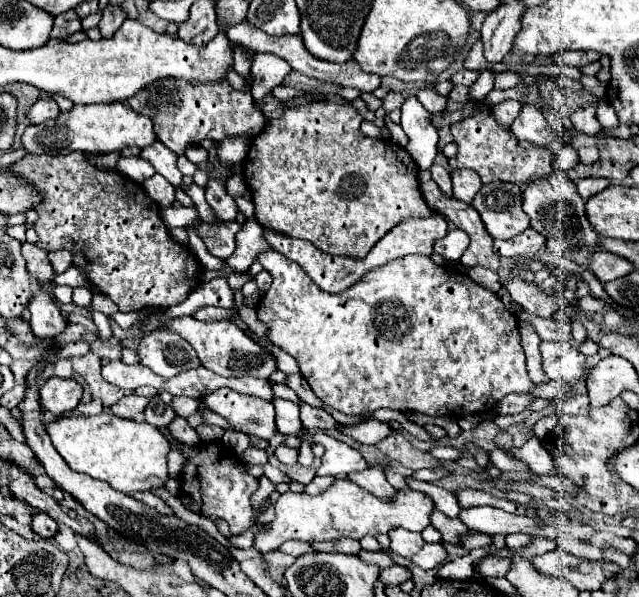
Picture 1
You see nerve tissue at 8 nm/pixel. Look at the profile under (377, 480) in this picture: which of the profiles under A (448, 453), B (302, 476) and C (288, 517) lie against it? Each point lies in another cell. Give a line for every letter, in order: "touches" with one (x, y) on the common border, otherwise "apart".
A: apart
B: apart
C: touches (369, 490)

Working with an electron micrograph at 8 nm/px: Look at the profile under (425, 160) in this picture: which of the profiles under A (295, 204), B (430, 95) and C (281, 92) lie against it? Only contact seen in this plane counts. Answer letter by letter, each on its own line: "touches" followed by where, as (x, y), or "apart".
A: touches (412, 158)
B: touches (422, 105)
C: apart

